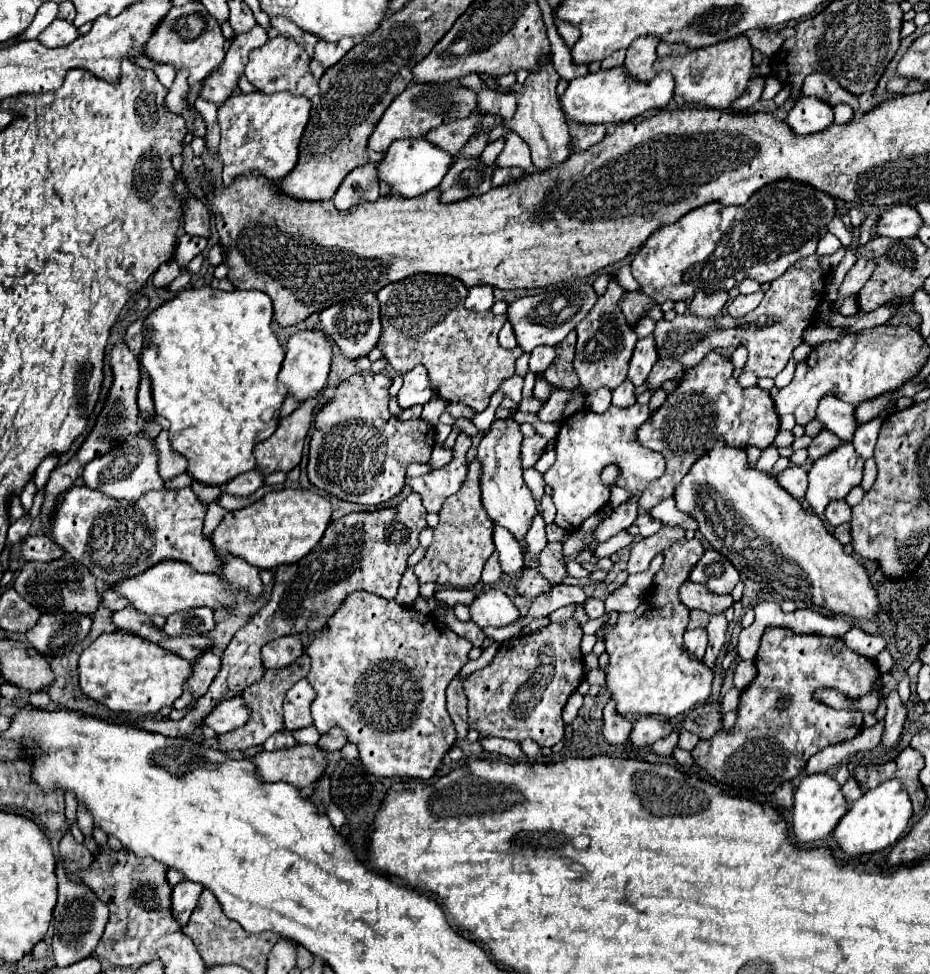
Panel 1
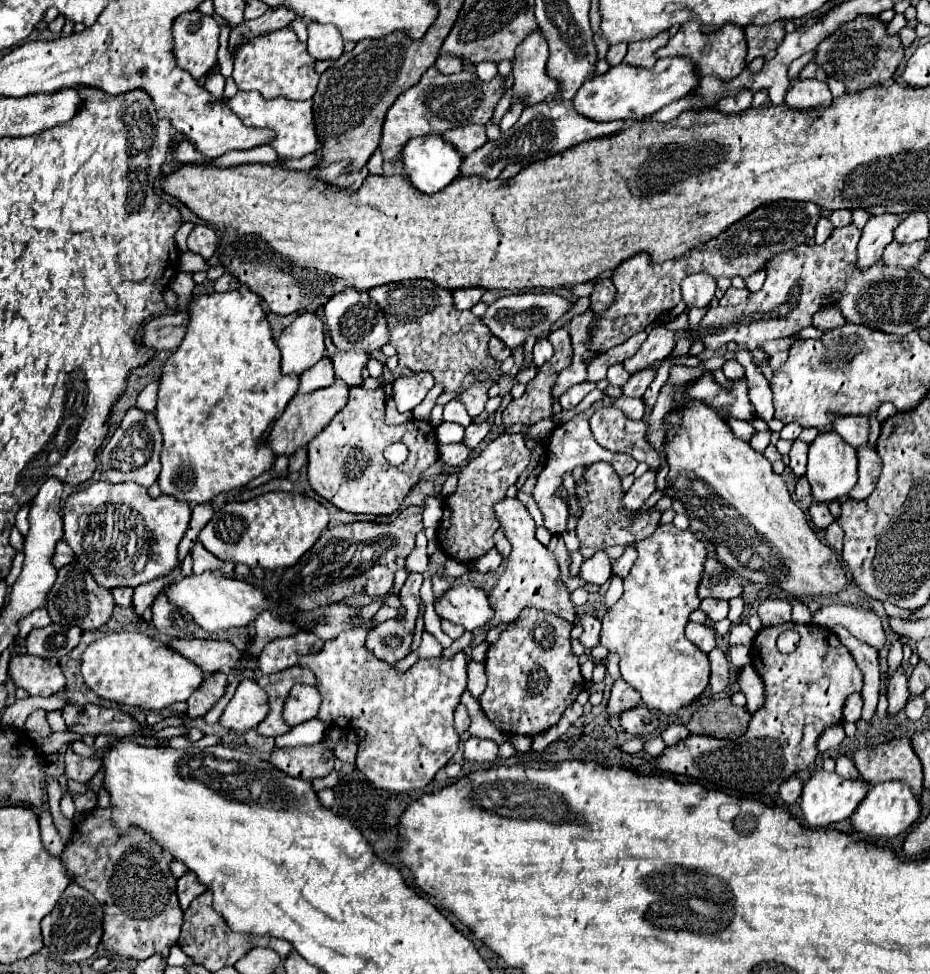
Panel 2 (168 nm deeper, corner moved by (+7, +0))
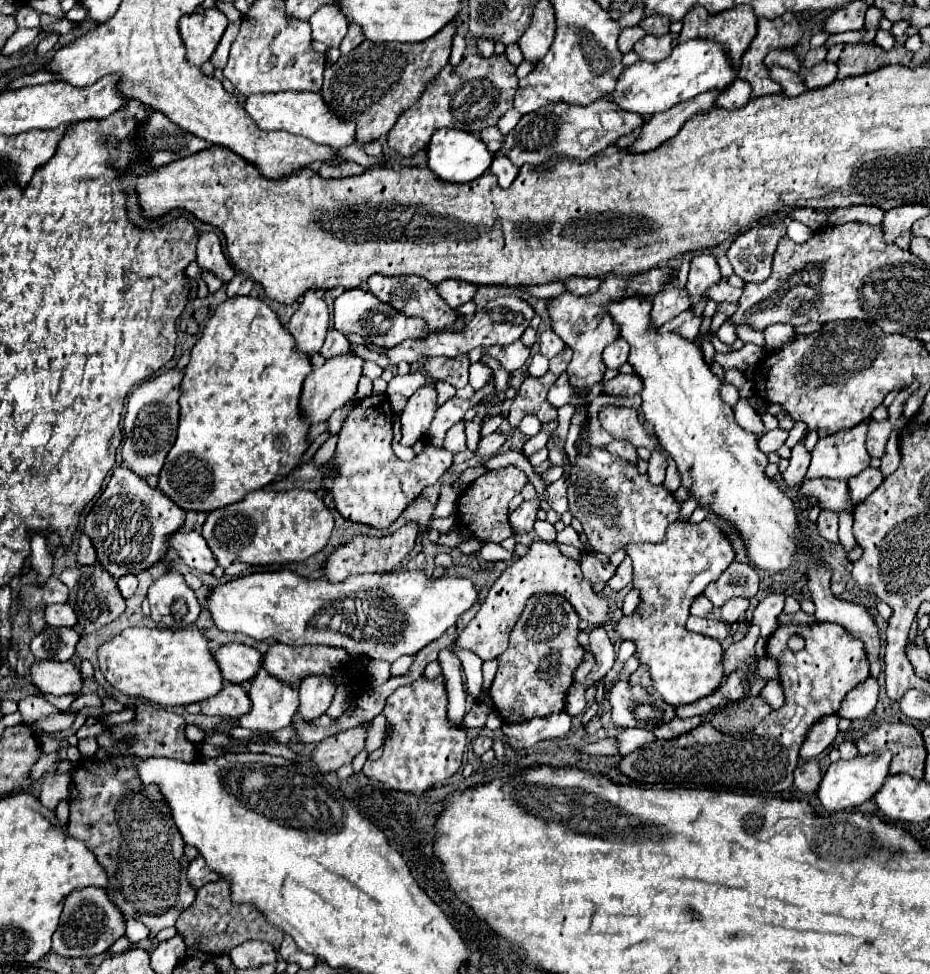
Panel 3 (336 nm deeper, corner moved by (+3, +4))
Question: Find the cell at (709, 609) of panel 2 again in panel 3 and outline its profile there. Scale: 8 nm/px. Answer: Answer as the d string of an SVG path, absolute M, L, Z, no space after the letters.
M741 597L729 599L729 601L721 607L721 617L723 617L725 623L735 623L735 621L739 619L739 615L741 615L743 611L747 611L747 607L749 607L749 601L747 601L747 599L741 599Z

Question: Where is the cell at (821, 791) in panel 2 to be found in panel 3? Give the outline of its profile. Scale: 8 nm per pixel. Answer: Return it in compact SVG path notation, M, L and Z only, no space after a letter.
M877 751L873 755L857 755L857 759L853 761L839 759L831 763L817 789L817 799L821 807L827 813L835 813L835 811L845 811L851 807L859 807L861 803L869 801L881 789L885 777L889 775L889 763L891 763L889 751Z

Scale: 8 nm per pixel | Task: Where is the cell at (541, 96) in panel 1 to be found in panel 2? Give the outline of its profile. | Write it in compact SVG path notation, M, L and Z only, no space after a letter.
M539 31L529 33L523 43L517 47L515 51L515 59L513 59L513 75L515 75L515 97L517 99L527 99L527 105L535 105L541 103L543 99L547 99L549 95L559 93L557 81L553 81L547 75L547 41Z

